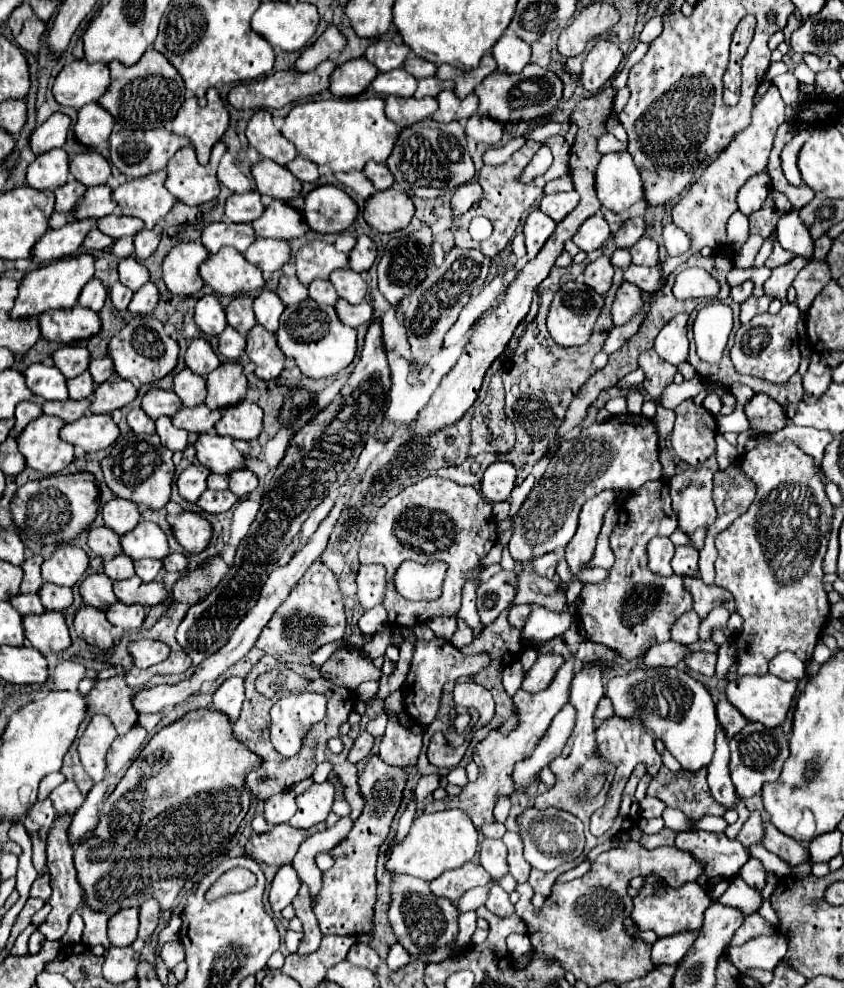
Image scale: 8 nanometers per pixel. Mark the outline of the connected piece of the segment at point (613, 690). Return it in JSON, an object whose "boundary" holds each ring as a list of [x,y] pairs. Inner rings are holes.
{"boundary":[[[677,667],[633,671],[625,677],[611,679],[607,697],[613,701],[615,715],[639,715],[651,735],[663,739],[665,747],[685,771],[699,771],[711,763],[715,753],[715,731],[719,727],[715,703],[707,689],[685,671]]]}

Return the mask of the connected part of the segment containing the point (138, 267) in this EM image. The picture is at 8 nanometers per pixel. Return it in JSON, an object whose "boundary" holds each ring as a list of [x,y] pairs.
{"boundary":[[[133,257],[121,259],[117,271],[119,271],[119,281],[123,285],[127,285],[131,291],[141,289],[149,281],[149,271]]]}

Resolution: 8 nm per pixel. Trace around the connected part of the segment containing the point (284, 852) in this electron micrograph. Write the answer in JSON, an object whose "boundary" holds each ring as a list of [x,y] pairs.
{"boundary":[[[325,821],[311,827],[311,829],[295,829],[287,823],[275,825],[267,833],[251,833],[245,855],[253,857],[259,863],[280,866],[291,863],[299,849],[299,845],[315,831],[323,831],[327,825]]]}

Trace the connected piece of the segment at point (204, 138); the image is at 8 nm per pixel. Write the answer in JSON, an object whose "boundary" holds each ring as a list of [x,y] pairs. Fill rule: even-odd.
{"boundary":[[[207,89],[207,105],[199,107],[195,97],[185,99],[179,113],[173,119],[173,133],[191,139],[197,161],[207,165],[211,147],[223,137],[229,127],[229,113],[217,93],[217,89]]]}

